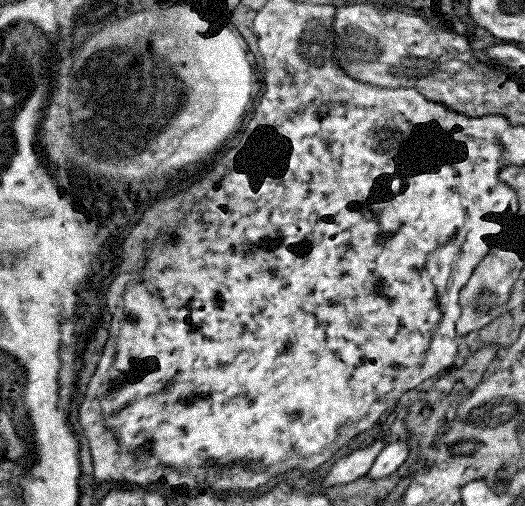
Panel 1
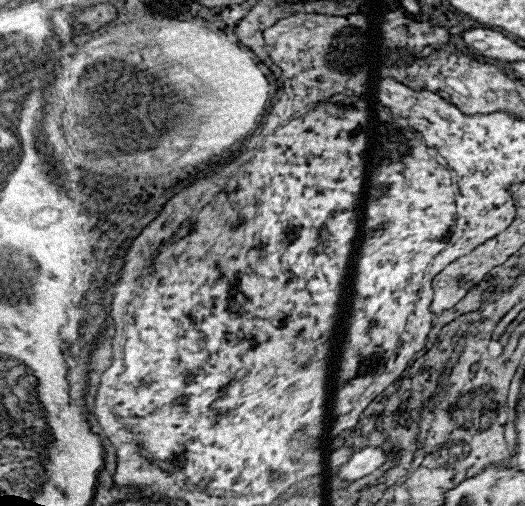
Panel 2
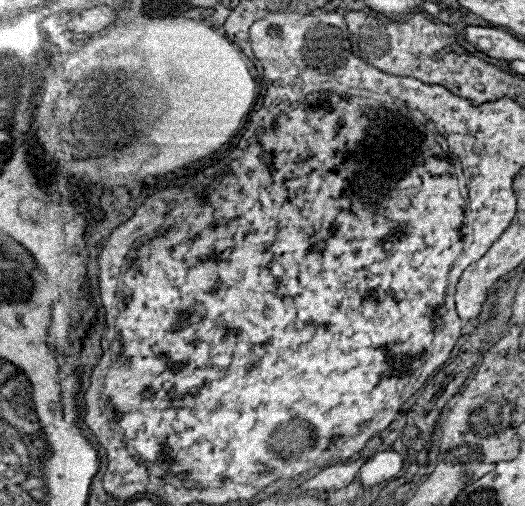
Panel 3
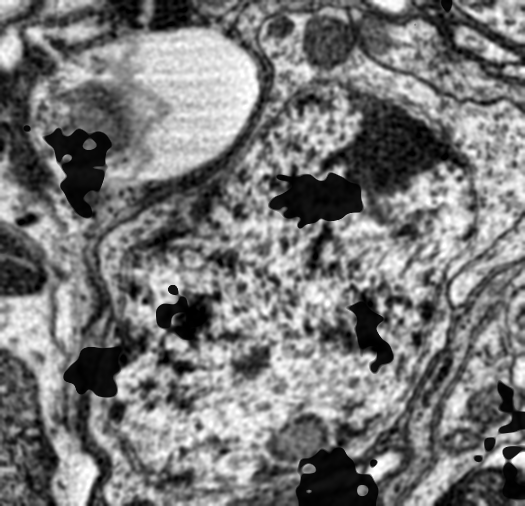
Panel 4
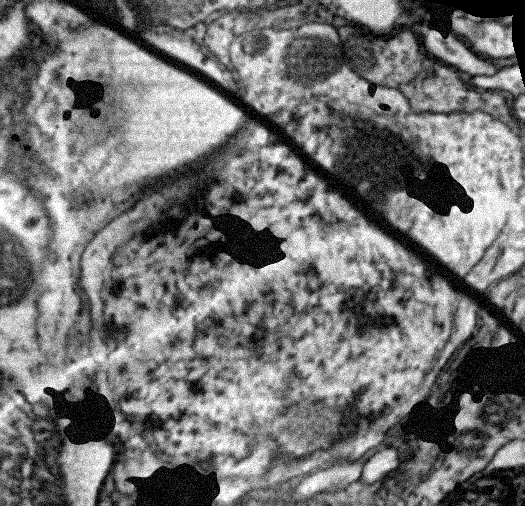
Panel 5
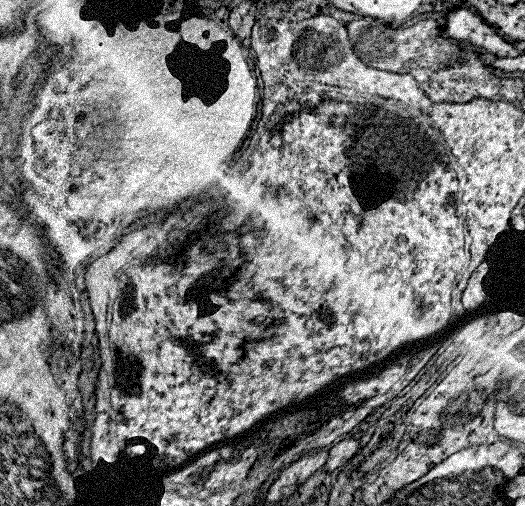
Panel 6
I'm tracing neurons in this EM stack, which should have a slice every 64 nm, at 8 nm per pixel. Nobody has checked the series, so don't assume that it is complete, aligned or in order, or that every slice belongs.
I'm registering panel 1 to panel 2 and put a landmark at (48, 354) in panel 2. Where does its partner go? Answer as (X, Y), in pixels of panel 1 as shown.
(41, 347)

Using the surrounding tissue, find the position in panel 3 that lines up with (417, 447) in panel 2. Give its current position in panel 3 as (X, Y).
(436, 450)

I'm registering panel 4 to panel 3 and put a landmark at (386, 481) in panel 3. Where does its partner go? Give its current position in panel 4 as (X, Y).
(394, 474)

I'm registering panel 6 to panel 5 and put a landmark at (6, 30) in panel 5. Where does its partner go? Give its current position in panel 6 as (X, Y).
(23, 40)

